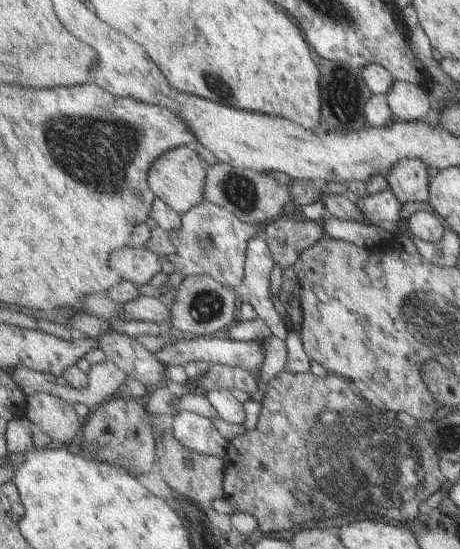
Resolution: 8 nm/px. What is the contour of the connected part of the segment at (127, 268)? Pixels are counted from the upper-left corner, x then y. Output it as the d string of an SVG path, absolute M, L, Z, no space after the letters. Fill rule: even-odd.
M127 246L122 252L117 252L112 265L121 273L123 279L138 286L148 283L161 270L161 262L157 256L145 246L136 248Z

